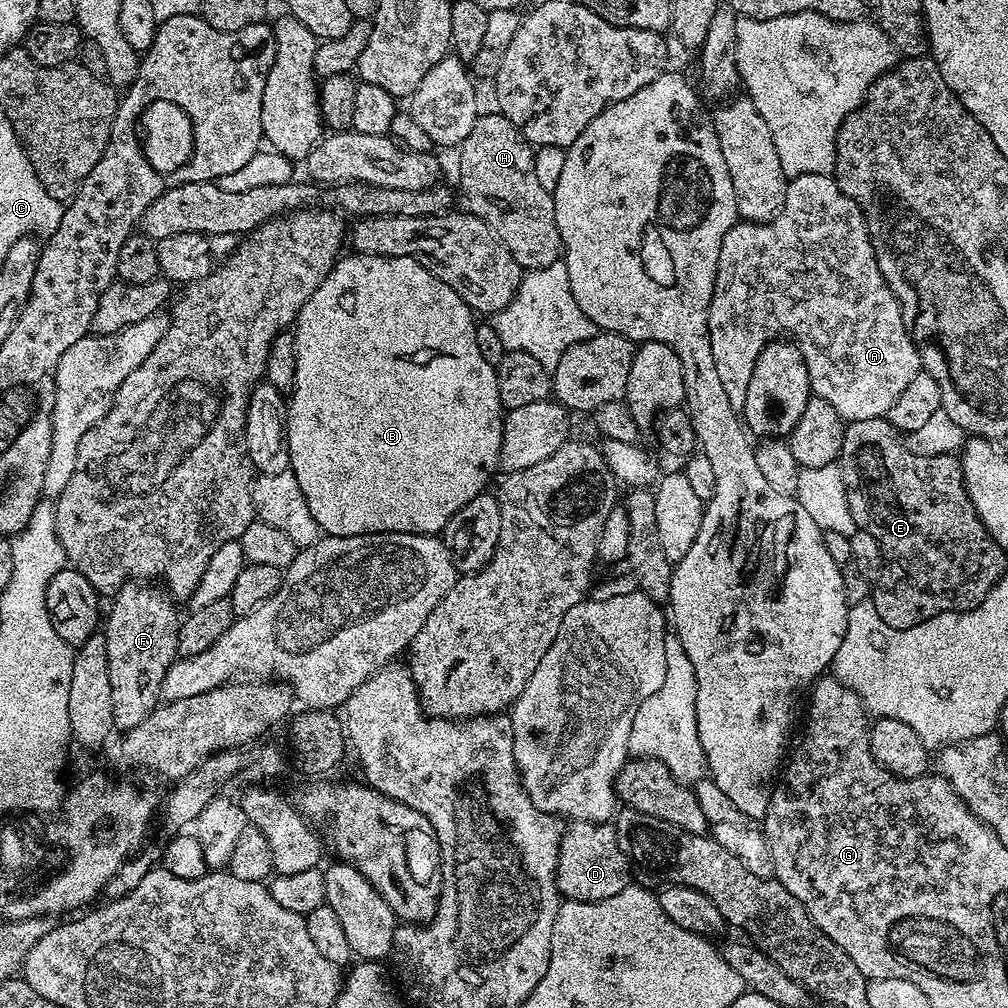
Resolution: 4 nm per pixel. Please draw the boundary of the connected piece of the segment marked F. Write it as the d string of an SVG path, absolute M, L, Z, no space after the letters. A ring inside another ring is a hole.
M129 582L115 593L112 609L107 609L102 635L108 651L108 669L114 706L113 725L127 730L138 726L161 703L160 684L166 670L178 658L178 636L182 621L173 597L152 582Z

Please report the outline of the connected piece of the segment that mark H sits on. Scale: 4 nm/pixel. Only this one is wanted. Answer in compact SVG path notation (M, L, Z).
M492 110L489 116L484 114L477 115L474 122L474 130L470 130L470 134L466 134L466 138L458 145L460 152L460 188L464 191L464 200L467 211L472 212L476 216L483 218L487 224L496 232L496 237L506 246L506 250L510 250L510 254L514 258L514 262L518 262L521 269L531 270L534 268L545 268L550 266L556 260L561 259L562 245L560 235L558 234L558 222L554 218L554 202L552 201L552 193L542 190L542 185L538 183L538 178L534 175L534 158L536 153L533 145L528 143L528 139L522 135L514 126L514 122L510 122L510 118L501 116L499 111Z

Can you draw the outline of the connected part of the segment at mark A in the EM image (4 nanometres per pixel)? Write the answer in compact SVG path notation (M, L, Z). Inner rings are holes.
M802 174L791 177L788 181L786 198L779 214L772 217L771 220L763 222L737 222L726 234L726 238L722 238L722 250L718 254L718 270L714 282L714 294L708 311L708 329L710 330L710 350L714 350L714 362L718 365L718 375L723 389L726 390L730 406L737 410L743 409L746 402L746 389L750 386L750 374L754 374L758 354L762 354L762 350L768 343L784 333L794 338L795 343L799 344L802 350L804 361L808 367L808 377L812 383L812 396L830 402L830 406L834 406L834 410L838 410L838 414L846 422L879 420L887 417L890 406L898 400L898 394L902 394L902 390L906 390L906 386L910 386L910 382L914 382L914 378L922 370L920 352L912 340L912 333L906 323L906 316L904 320L904 312L900 308L903 308L901 301L896 299L890 286L882 278L882 270L878 270L878 262L872 249L868 224L864 220L863 210L845 192L840 190L831 175Z

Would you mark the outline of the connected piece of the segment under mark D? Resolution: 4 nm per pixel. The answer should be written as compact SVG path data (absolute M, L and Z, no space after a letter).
M577 820L571 827L565 831L560 840L560 853L556 859L556 889L561 897L568 902L598 904L606 898L622 894L622 890L630 887L632 870L626 854L622 854L622 846L618 846L615 827L611 823L594 820Z

